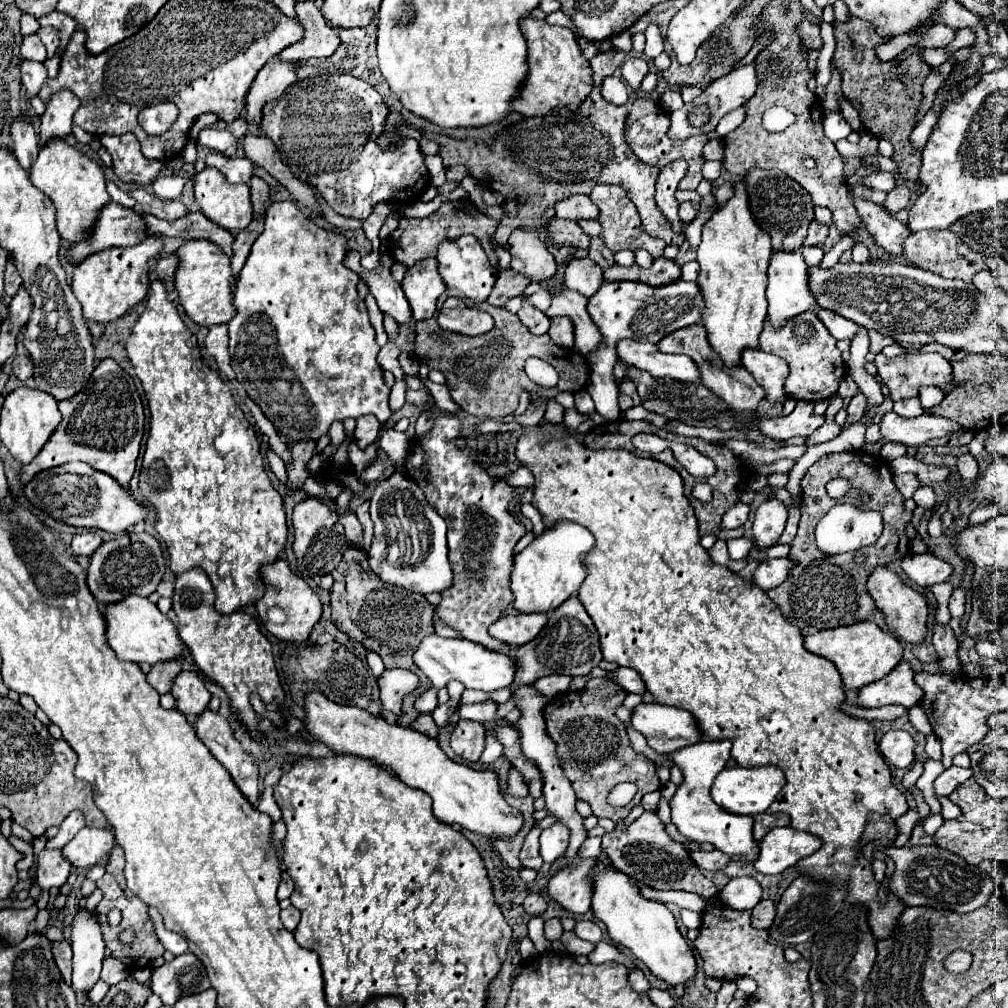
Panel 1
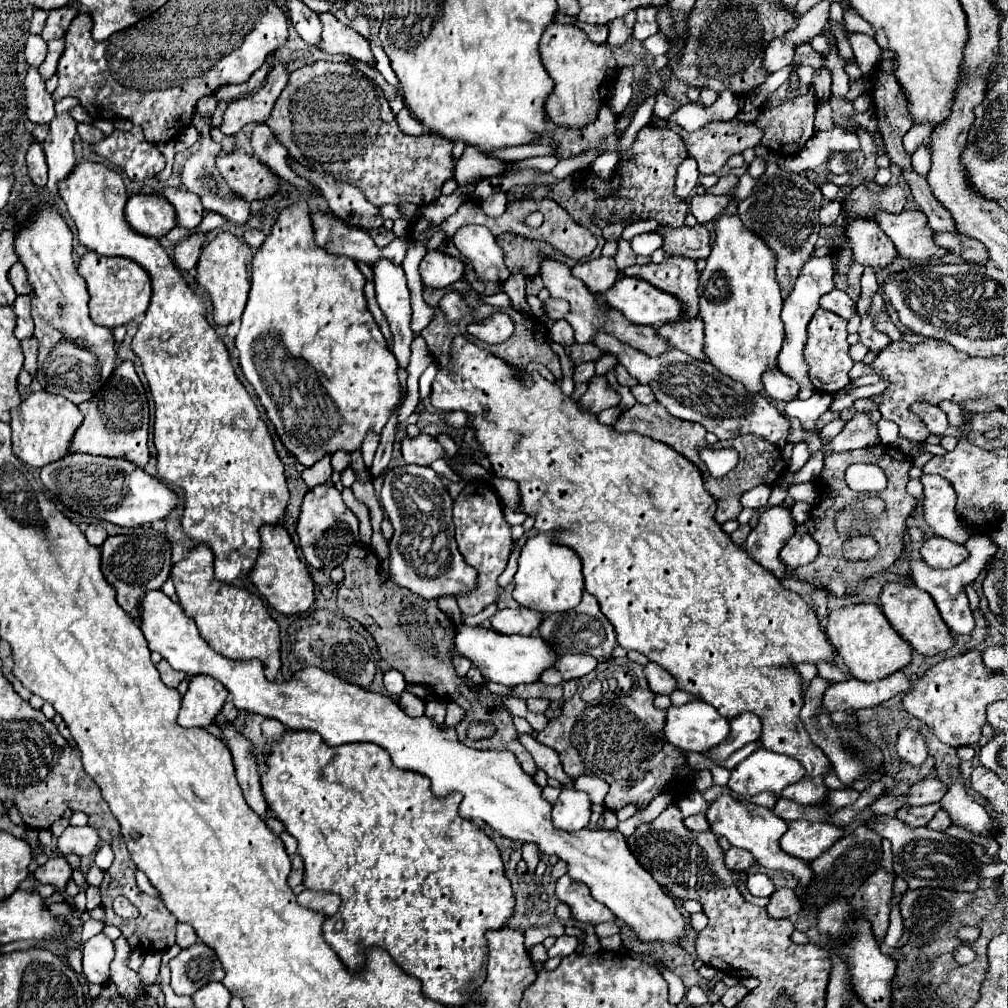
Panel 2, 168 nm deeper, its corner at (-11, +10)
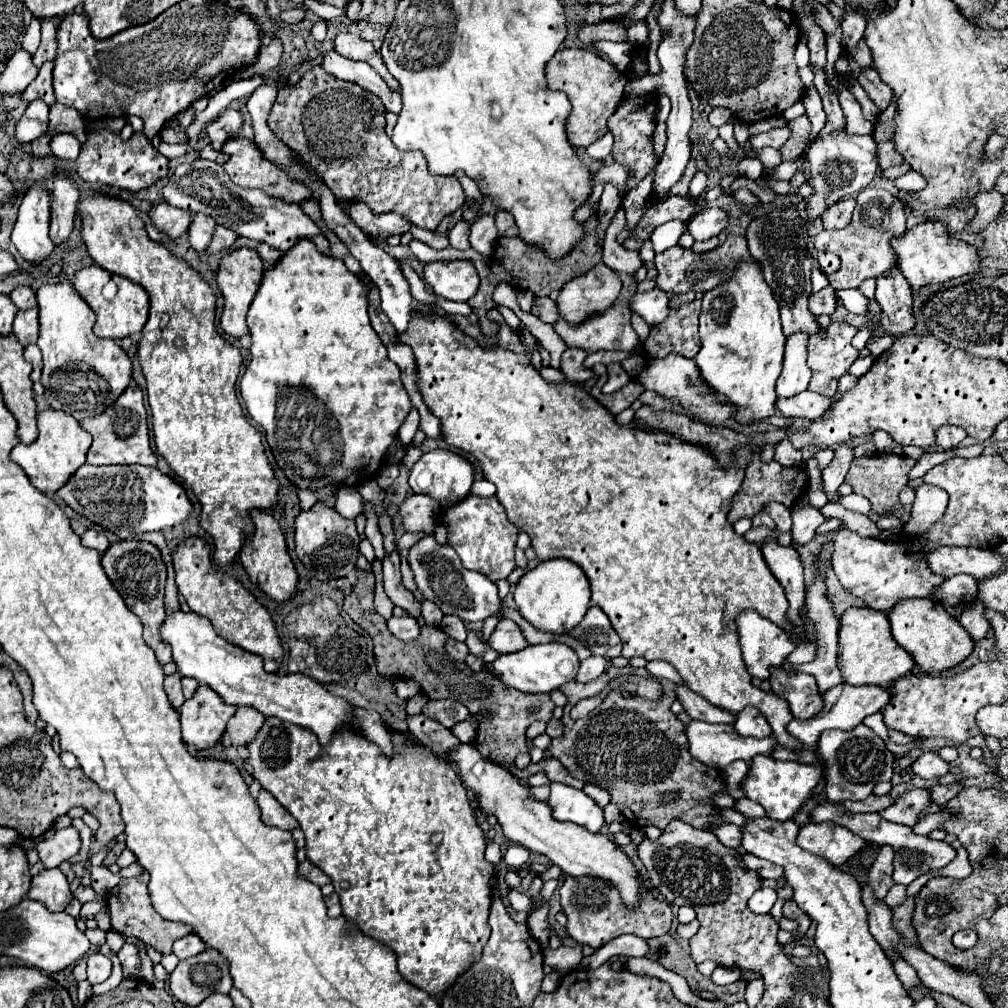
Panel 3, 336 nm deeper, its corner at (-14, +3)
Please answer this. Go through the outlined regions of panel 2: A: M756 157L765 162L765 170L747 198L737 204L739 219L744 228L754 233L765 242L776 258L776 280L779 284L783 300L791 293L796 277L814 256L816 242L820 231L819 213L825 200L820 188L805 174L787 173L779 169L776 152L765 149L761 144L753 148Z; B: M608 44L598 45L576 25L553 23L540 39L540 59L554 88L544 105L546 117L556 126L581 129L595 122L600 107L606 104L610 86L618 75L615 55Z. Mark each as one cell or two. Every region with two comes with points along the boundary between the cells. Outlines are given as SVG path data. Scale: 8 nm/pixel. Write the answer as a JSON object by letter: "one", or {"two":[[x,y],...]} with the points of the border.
{"A":"one","B":"one"}

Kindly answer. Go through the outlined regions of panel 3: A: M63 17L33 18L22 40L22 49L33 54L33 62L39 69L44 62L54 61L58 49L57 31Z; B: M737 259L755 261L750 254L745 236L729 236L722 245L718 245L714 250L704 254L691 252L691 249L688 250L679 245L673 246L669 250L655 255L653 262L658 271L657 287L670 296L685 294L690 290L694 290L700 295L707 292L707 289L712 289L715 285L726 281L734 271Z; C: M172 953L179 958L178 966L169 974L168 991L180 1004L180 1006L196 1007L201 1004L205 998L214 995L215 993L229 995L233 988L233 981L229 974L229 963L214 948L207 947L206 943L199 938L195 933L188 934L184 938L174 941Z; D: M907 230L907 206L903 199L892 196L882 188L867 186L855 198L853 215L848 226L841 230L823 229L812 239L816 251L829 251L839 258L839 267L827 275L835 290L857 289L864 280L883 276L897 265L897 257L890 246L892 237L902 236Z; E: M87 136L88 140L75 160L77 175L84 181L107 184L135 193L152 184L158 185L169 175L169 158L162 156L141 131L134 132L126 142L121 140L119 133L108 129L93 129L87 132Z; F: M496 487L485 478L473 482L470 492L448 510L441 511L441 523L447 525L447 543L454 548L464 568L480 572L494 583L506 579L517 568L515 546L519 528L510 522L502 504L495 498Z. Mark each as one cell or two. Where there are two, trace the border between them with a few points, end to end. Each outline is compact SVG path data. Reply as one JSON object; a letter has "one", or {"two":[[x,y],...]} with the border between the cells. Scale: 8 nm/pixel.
{"A":{"two":[[42,20],[40,22],[39,45],[34,54]]},"B":"one","C":{"two":[[207,947],[193,956],[180,960]]},"D":"one","E":"one","F":{"two":[[468,495],[481,497],[494,497]]}}

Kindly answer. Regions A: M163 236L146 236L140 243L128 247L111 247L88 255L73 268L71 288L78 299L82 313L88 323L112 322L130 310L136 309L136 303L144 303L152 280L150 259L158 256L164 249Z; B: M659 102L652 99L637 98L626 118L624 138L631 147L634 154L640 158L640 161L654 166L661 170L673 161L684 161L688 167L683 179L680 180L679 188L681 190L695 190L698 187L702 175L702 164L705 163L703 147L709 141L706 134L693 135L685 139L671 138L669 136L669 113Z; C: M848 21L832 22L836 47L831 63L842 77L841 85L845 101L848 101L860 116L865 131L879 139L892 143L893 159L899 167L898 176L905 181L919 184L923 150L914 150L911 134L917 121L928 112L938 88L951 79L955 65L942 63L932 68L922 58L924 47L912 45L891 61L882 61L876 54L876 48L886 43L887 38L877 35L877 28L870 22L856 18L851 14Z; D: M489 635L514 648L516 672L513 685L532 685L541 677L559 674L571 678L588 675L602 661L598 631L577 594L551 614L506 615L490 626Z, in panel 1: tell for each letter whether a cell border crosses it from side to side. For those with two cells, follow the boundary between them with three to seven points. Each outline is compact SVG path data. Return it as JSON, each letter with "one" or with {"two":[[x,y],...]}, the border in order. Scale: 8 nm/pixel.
{"A":"one","B":"one","C":{"two":[[932,68],[923,81],[922,101],[916,113],[917,120]]},"D":{"two":[[549,614],[548,620],[534,638],[514,648]]}}

